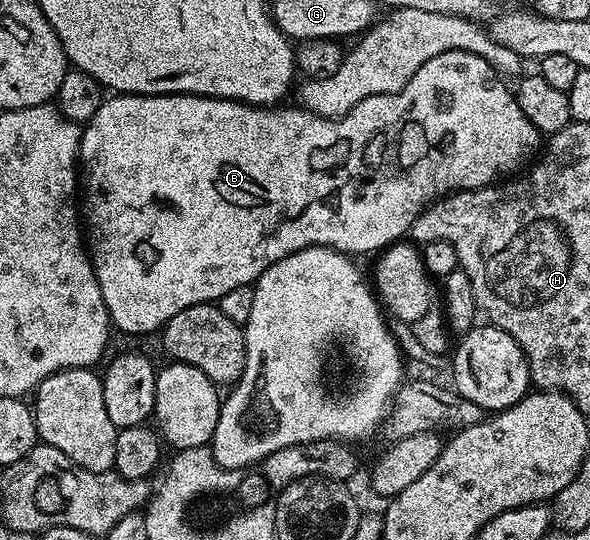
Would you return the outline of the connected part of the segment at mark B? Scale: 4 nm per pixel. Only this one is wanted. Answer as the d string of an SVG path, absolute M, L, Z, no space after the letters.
M449 50L445 54L437 54L437 58L429 58L429 62L425 62L425 66L421 66L421 70L417 70L417 74L413 74L413 78L409 78L401 90L365 98L357 102L349 114L335 120L313 114L302 106L256 106L242 104L239 100L222 100L216 96L108 95L97 114L93 114L93 118L82 125L79 164L81 224L85 229L85 247L101 286L101 298L105 298L112 325L131 336L139 336L142 332L158 333L169 322L169 318L173 318L173 314L181 314L181 310L189 310L189 306L217 302L229 294L229 290L237 290L237 286L254 285L259 276L269 270L269 266L306 248L333 248L348 254L378 253L402 241L410 233L415 219L436 200L467 188L486 188L488 184L496 183L497 177L510 177L522 160L530 161L540 151L541 133L537 126L533 126L533 122L529 122L529 118L525 118L525 114L521 114L521 106L515 101L514 91L510 87L507 89L507 84L508 81L493 66L489 66L485 58L477 58L477 54L469 54L465 50Z

